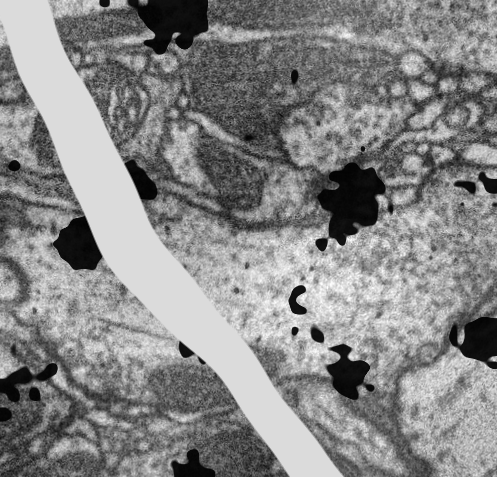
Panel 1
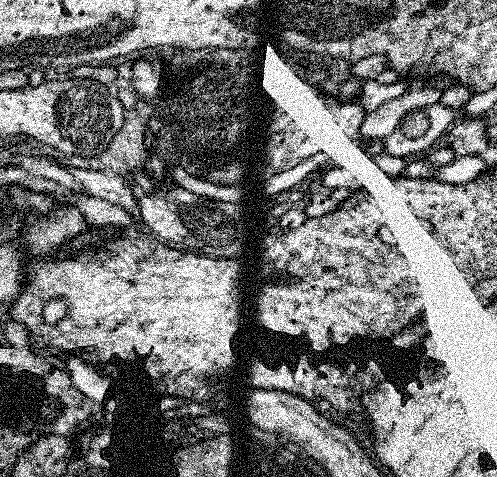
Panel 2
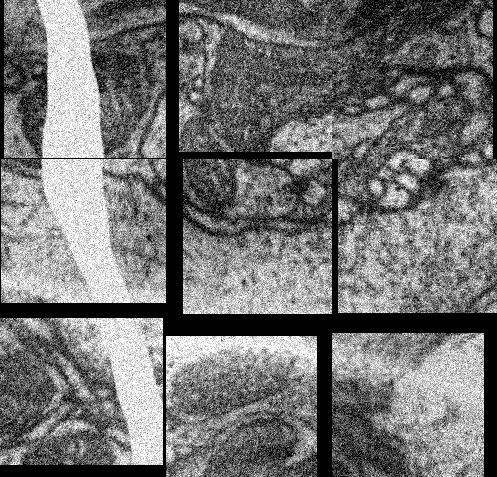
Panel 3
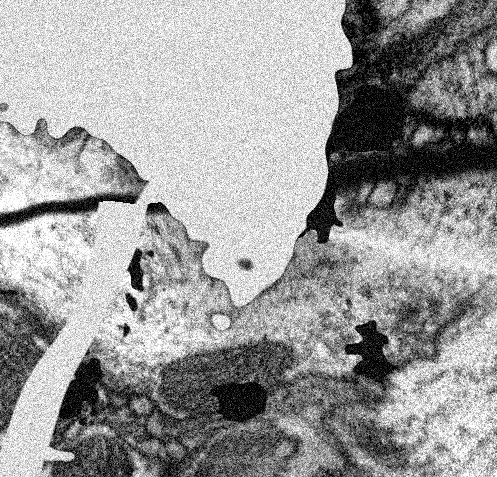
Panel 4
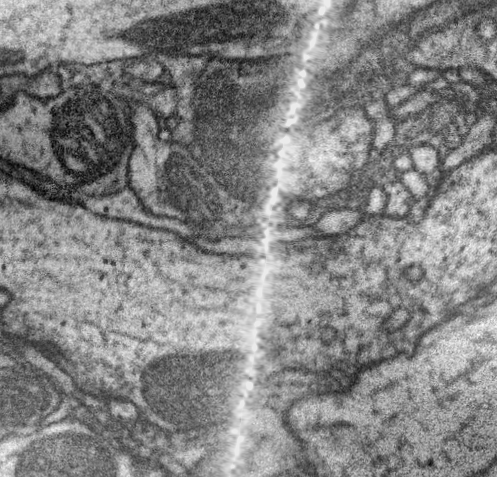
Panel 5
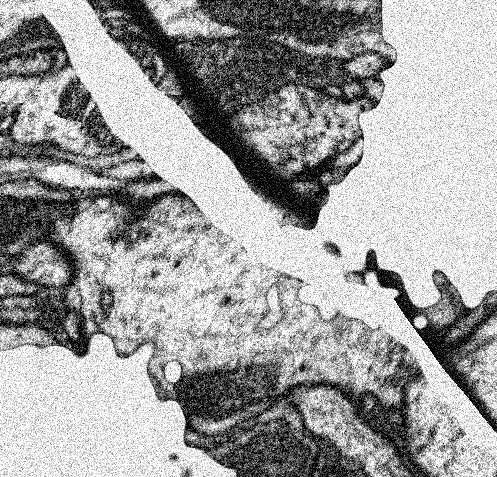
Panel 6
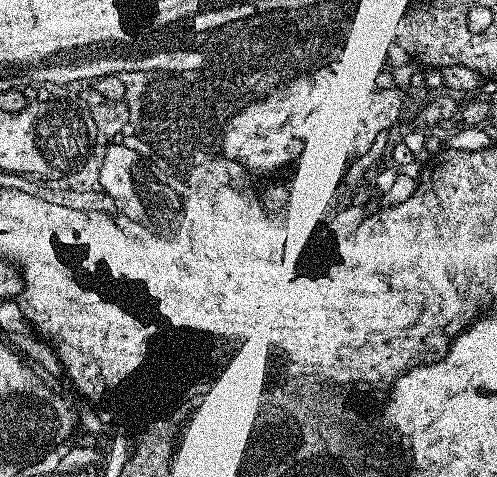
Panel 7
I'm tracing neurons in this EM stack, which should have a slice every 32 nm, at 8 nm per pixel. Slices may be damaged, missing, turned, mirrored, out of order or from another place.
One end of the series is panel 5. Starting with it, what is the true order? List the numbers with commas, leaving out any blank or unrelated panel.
5, 4, 3, 7, 1, 6, 2

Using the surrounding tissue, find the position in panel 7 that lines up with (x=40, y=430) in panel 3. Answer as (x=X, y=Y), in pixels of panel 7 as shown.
(x=51, y=460)

